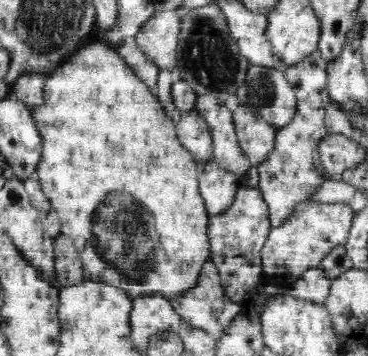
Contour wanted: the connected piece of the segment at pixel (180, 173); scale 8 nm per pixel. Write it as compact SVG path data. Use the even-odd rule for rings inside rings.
M92 37L79 51L81 53L75 53L73 57L69 57L69 61L65 61L65 65L61 64L53 73L45 75L45 104L32 112L43 140L41 161L39 161L36 169L42 192L49 199L51 207L58 213L61 232L74 242L73 245L80 253L87 279L95 282L104 282L105 285L117 286L123 289L129 296L129 299L132 300L137 297L153 295L164 297L170 302L179 300L189 289L197 287L201 269L203 269L205 263L211 257L210 242L207 234L211 216L207 211L205 200L203 200L199 189L196 168L198 163L194 161L189 151L177 141L178 137L175 137L176 125L173 123L172 117L165 111L165 108L157 102L157 97L155 97L152 89L147 87L133 73L133 70L125 63L125 60L118 55L117 50Z

